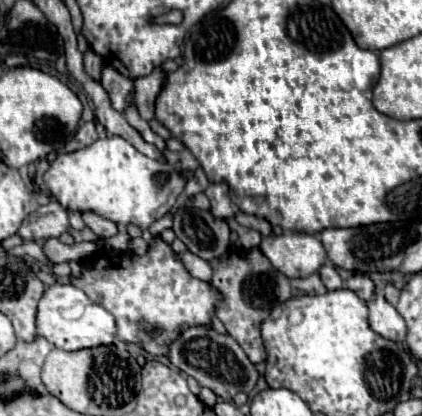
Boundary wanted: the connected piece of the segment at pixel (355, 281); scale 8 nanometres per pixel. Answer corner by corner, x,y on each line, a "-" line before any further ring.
354,274
354,276
350,276
348,278
348,288
358,296
358,298
362,298
362,300
370,300
372,298
372,294
374,294
374,282
370,280
370,276
366,276
366,274

